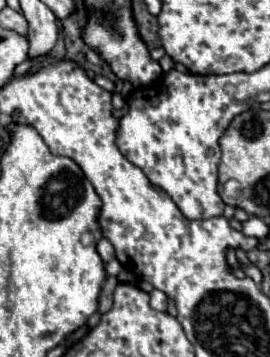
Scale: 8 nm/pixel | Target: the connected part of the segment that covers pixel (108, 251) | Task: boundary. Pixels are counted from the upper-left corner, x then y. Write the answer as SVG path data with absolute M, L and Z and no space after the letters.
M105 237L97 243L97 251L99 251L99 255L103 257L103 261L105 261L105 263L107 263L107 261L111 261L111 259L115 257L115 249L113 249L111 241L109 241L109 239L105 239Z

